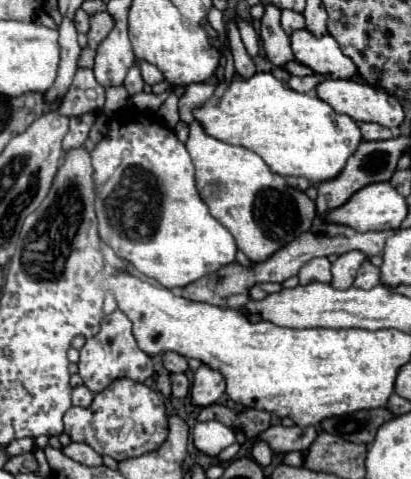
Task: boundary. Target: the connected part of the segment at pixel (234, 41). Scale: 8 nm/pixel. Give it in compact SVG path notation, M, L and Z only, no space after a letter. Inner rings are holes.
M235 22L227 24L227 34L229 34L229 40L231 40L231 54L233 54L233 60L235 60L235 70L241 78L247 80L255 74L255 64L249 58L245 46L241 42L241 36L239 36L239 30L237 30Z

